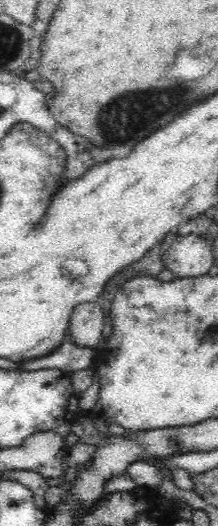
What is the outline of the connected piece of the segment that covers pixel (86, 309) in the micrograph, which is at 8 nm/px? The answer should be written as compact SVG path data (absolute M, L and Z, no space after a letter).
M97 302L81 304L71 314L71 326L69 326L70 338L77 346L95 348L101 340L103 330L103 312Z

